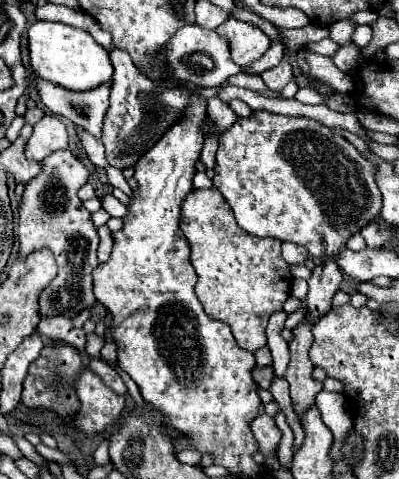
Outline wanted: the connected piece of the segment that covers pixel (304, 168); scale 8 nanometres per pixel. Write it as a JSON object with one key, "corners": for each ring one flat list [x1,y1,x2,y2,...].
{"corners":[[252,111,252,115,248,117,242,117,238,119,228,131,224,131,224,135,220,137,220,147,216,151,216,167,214,167,214,187,220,189,220,193,226,197,228,205,232,207,234,211,234,217,238,221,238,225,256,235,256,237,276,237,280,241,294,241,294,243,300,243,304,245,310,255,314,257,322,257,322,255,329,255,328,258,319,266,316,266,312,270,312,275,310,279,307,280,308,285,310,285,310,291,308,291,308,297,306,297,306,303,308,303,308,321,318,321,322,315,326,315,326,311,332,307,332,297,334,293,338,291,340,287,340,281,342,281,342,273,340,269,336,267,336,255,344,249,344,243,350,235,358,233,364,225,368,225,372,219,376,219,380,215,380,207,382,207,382,197,380,197,380,189,376,187,376,179,374,179,374,167,372,163,368,163,362,153,356,151,356,147,352,143,348,143,336,129,332,131,330,127,314,121,314,119,308,119,308,117,288,117,288,115,278,115,278,113,270,113,270,111]]}

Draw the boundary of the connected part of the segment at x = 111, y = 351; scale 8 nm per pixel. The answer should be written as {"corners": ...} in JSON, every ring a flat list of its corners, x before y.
{"corners":[[108,339,108,341,104,343,104,347,102,347,100,355,102,355,102,359,104,359,106,363,116,365,116,343,114,343,112,339]]}

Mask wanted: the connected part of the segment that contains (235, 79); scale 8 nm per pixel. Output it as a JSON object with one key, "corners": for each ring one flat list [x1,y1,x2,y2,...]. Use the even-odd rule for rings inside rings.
{"corners":[[239,73,229,77,227,83,238,87,252,89,268,98,281,98,279,92,269,90,260,75,250,75,246,73]]}

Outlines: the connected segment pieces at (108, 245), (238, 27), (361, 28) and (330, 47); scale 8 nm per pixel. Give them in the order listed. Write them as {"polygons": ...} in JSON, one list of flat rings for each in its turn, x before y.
{"polygons":[[[104,225,98,229,100,235,100,245,98,245,98,261,108,261,110,251,112,251,112,233,110,229]],[[226,19,224,25,218,25,216,31,228,39,232,61,242,65,242,61,256,61,258,55,264,55,270,47,268,35,252,23,238,19]],[[357,25,352,35,352,40,361,48,366,47,372,38,370,25]],[[329,37,319,42,309,43,306,47,306,49,310,51,314,51,315,53,328,57,333,57,338,48,339,45,332,41]]]}

